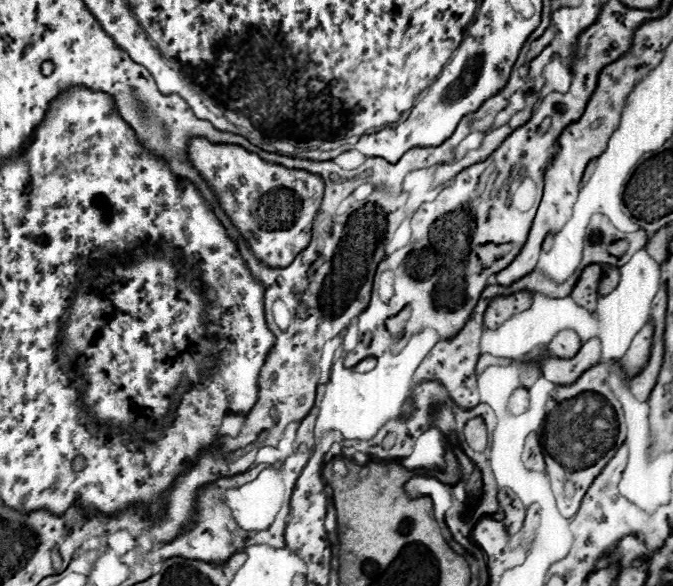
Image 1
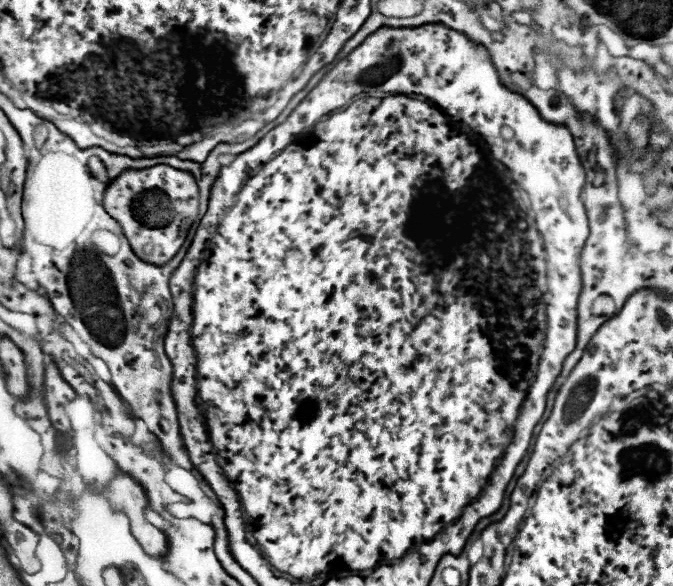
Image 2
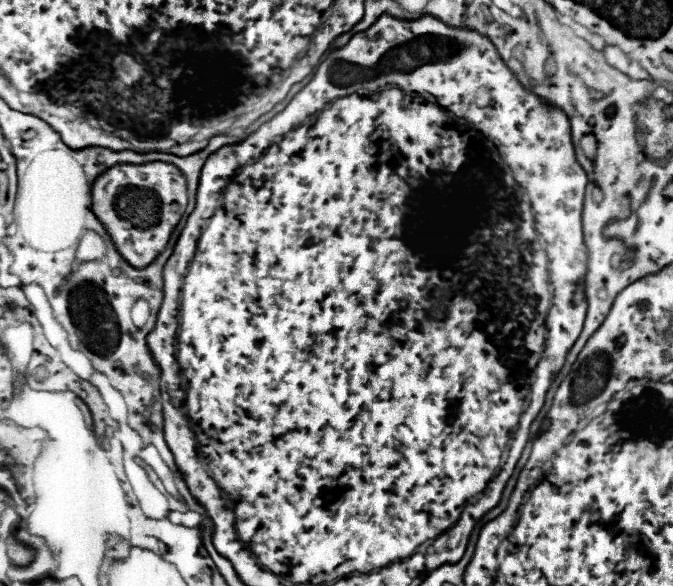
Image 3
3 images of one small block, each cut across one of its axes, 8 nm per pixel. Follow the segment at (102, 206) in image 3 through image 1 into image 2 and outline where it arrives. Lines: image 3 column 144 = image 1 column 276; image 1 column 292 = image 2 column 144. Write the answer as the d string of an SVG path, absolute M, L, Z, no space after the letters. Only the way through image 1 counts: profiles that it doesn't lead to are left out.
M150 166L142 170L126 170L110 182L104 194L106 212L118 220L132 250L146 262L166 264L186 242L192 224L200 218L200 190L190 172L172 166Z

